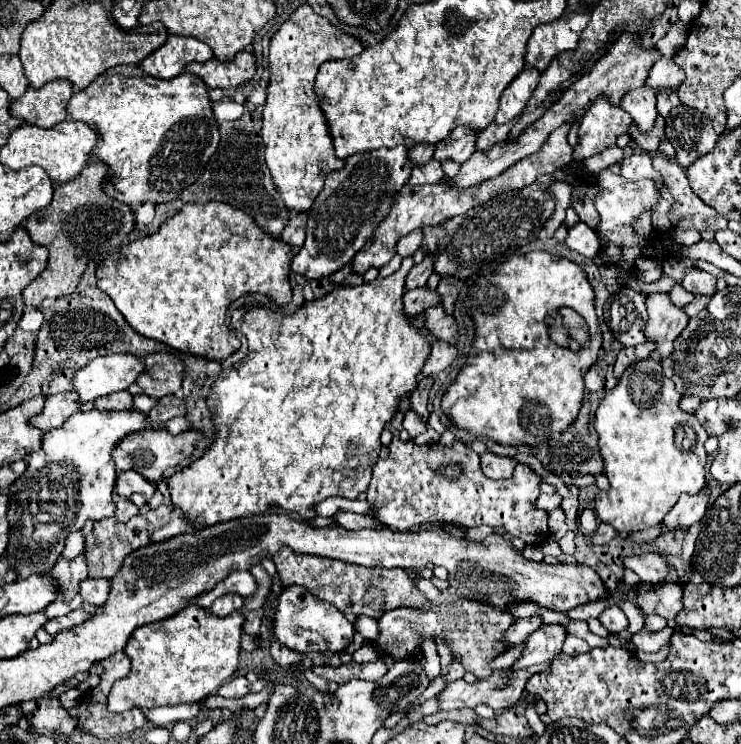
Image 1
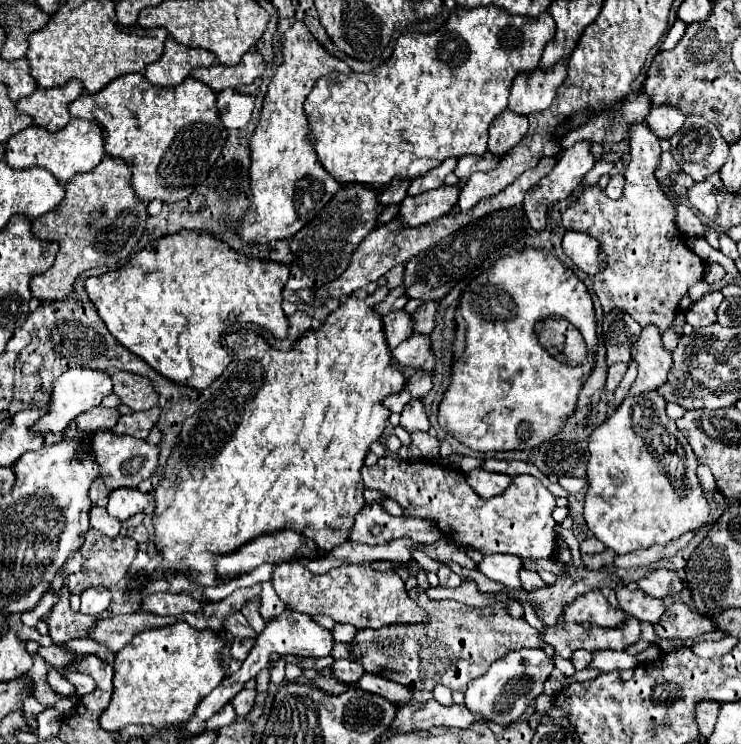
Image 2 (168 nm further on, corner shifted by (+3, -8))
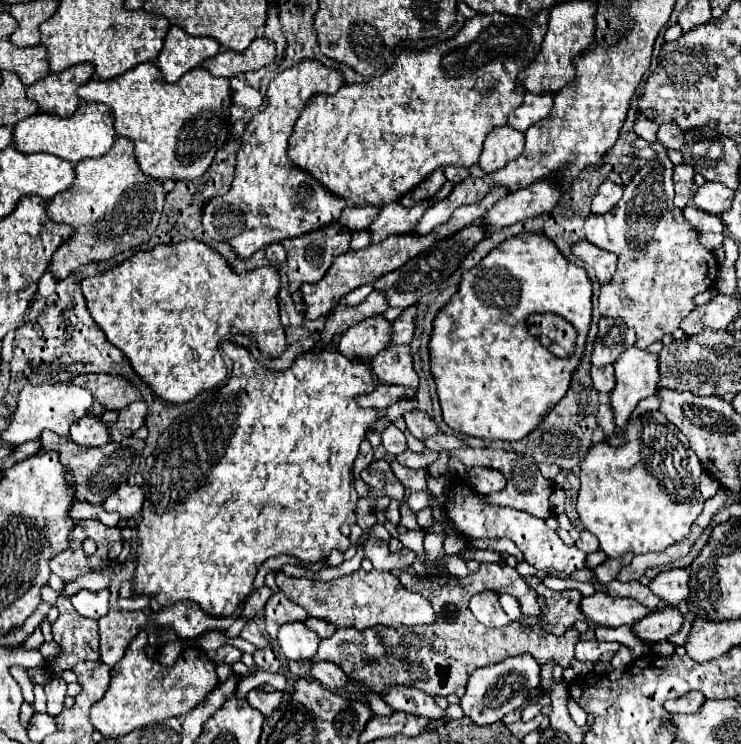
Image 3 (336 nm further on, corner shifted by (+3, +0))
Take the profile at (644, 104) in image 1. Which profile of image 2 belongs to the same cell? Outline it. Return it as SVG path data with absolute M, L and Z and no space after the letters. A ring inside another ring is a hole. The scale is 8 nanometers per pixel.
M631 123L629 125L629 149L631 149L631 163L627 165L625 177L627 185L623 189L623 197L617 200L609 199L599 187L589 187L583 191L583 195L575 201L575 205L567 207L563 221L567 231L583 231L589 233L599 241L599 257L605 263L605 269L601 269L593 277L595 293L603 305L603 311L611 309L623 309L631 313L631 317L643 327L649 323L659 325L659 331L663 333L675 319L679 299L687 295L687 289L701 281L705 277L705 261L695 255L691 249L687 249L685 241L673 241L679 235L679 229L675 227L675 207L669 199L663 197L659 183L653 175L655 167L659 165L659 137L651 131L647 123Z

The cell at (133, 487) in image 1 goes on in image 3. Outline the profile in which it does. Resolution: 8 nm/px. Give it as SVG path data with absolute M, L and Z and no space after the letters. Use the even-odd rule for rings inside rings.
M121 485L107 501L103 509L119 513L123 519L137 519L143 505L143 491L137 485Z

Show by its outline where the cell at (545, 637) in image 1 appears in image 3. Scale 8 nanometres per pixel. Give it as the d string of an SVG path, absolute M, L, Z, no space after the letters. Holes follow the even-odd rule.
M509 657L507 661L491 667L477 669L467 683L467 691L459 701L465 717L473 719L477 725L489 725L501 721L507 713L521 709L527 701L531 689L539 685L539 665L535 665L533 657Z

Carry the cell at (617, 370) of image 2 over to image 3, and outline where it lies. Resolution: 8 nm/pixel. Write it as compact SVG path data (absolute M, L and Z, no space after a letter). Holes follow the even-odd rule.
M605 365L605 367L591 367L591 383L599 393L611 393L615 387L615 373L613 373L613 365Z

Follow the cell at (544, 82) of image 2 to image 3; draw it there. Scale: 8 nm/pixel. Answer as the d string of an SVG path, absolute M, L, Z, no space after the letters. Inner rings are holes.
M525 93L523 105L519 109L515 109L513 117L507 119L507 125L525 133L531 125L535 125L543 117L547 117L551 107L553 107L553 97L533 97L531 93Z

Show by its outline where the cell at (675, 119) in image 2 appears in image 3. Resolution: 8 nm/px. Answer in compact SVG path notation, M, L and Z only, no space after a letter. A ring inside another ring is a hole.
M661 125L659 133L657 133L657 141L669 151L669 149L681 149L685 143L685 135L679 133L679 129L675 129L675 125Z

